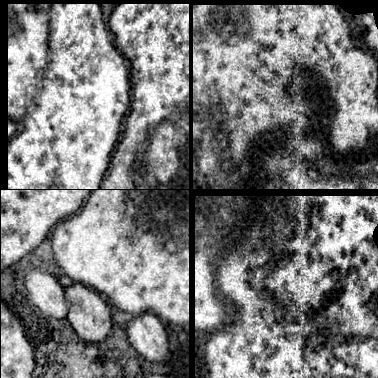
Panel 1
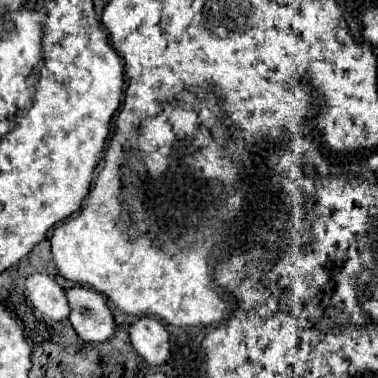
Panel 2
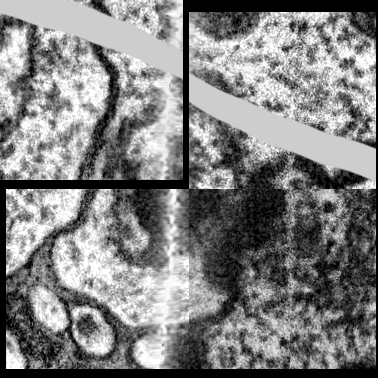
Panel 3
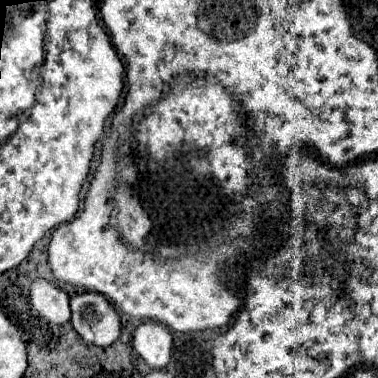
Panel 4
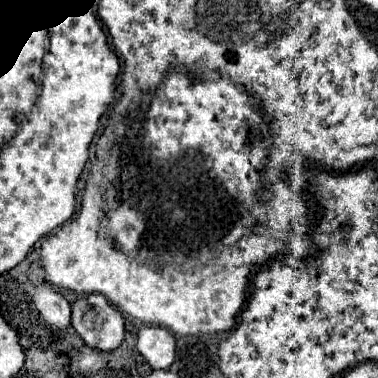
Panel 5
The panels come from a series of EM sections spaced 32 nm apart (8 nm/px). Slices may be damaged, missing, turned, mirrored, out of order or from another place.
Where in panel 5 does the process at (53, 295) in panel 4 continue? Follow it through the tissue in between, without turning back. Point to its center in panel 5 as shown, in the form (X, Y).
(56, 310)

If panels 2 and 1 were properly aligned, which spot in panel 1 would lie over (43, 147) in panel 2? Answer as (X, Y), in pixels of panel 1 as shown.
(50, 150)

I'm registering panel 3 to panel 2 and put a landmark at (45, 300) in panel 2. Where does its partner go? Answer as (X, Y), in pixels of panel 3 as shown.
(45, 310)

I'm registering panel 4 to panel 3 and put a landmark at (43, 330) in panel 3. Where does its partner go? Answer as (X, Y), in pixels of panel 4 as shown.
(43, 319)

